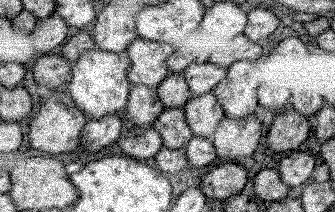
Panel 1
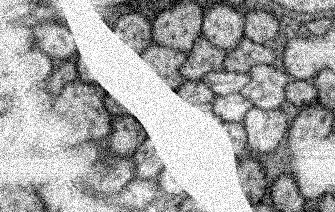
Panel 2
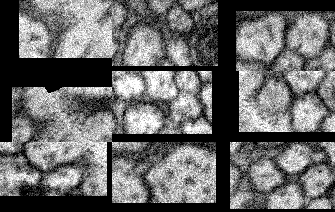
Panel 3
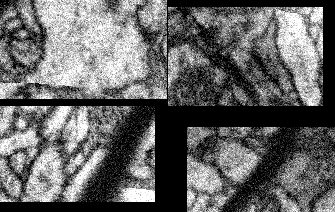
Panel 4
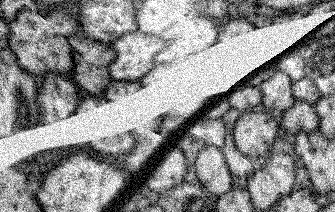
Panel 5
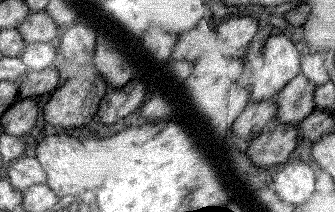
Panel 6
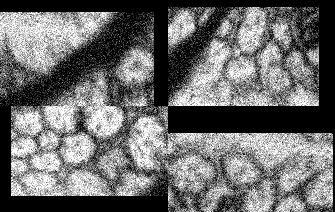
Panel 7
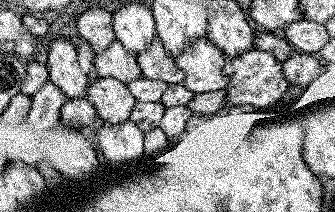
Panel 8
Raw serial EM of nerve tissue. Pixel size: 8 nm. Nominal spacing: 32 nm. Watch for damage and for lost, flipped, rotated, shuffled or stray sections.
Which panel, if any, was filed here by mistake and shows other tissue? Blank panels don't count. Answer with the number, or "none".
4

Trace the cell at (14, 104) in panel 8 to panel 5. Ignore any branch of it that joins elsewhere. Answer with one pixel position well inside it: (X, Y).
(304, 91)

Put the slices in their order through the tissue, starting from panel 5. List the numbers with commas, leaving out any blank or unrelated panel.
5, 3, 7, 2, 1, 6, 8

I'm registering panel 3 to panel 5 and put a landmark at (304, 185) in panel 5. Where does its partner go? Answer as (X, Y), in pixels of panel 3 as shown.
(320, 162)

